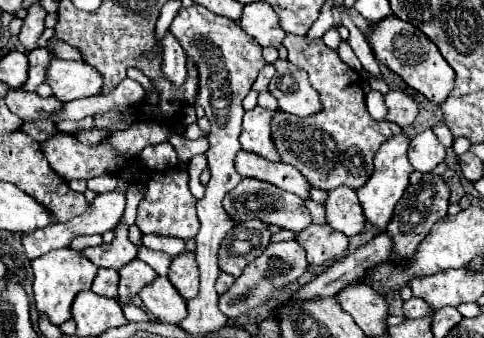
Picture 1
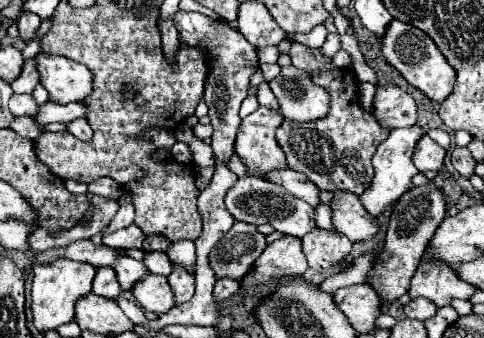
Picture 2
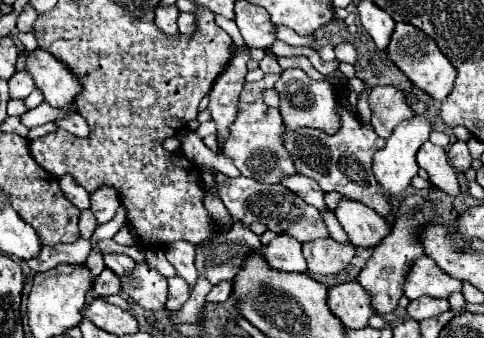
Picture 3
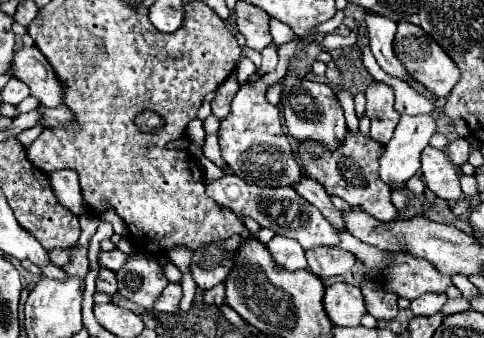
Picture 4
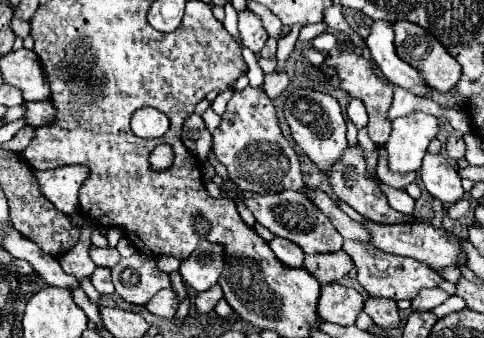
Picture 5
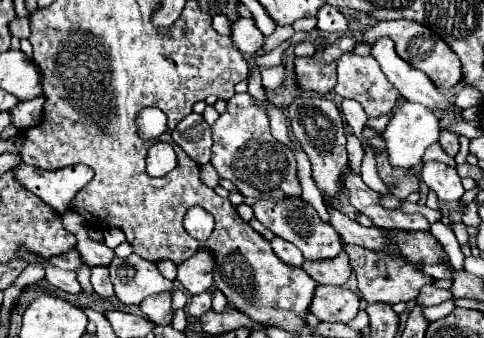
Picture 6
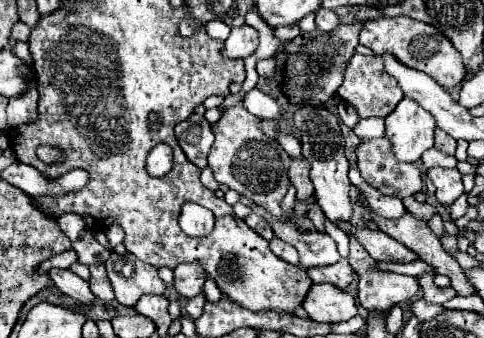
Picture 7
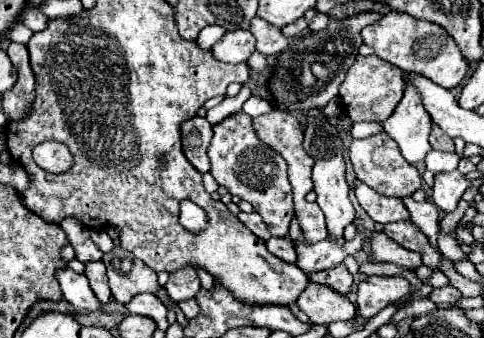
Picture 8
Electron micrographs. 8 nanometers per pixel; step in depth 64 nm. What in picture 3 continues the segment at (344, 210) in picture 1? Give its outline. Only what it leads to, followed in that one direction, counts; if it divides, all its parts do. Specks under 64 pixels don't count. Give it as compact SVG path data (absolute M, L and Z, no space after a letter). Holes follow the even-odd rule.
M340 198L334 214L354 246L376 246L390 232L382 216L352 198Z

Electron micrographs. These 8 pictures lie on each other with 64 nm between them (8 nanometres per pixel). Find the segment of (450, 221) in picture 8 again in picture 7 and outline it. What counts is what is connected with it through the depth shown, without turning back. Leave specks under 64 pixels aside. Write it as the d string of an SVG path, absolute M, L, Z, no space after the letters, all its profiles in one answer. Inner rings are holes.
M462 194L452 206L450 206L450 216L452 220L458 220L460 216L466 214L466 208L468 208L468 194Z

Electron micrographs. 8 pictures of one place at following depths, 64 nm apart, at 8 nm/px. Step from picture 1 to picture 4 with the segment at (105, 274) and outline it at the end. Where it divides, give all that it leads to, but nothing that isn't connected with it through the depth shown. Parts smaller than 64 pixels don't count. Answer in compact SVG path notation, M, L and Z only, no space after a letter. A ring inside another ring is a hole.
M102 268L98 278L96 278L96 290L106 292L106 294L116 294L118 292L118 280L116 274L108 268Z

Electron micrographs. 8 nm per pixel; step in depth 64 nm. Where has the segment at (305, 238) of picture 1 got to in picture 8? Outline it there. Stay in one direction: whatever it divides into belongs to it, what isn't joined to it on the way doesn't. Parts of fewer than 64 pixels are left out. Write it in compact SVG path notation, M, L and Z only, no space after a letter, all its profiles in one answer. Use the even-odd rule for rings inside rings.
M338 264L338 266L328 268L328 270L312 272L308 278L310 278L310 282L326 284L326 286L334 288L340 294L346 294L350 290L350 286L352 286L352 274L348 272L346 264Z

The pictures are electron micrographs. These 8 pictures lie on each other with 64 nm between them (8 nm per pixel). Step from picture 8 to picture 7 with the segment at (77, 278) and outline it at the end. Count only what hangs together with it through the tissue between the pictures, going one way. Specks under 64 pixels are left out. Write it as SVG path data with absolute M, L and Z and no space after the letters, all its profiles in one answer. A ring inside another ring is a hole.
M52 268L52 270L48 272L48 276L50 276L50 280L54 282L54 286L56 286L60 292L72 296L74 300L80 300L80 302L86 302L86 304L90 304L90 302L94 300L92 292L90 292L90 288L88 288L88 282L82 280L80 276L76 276L72 270Z

